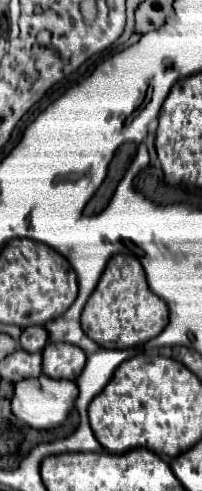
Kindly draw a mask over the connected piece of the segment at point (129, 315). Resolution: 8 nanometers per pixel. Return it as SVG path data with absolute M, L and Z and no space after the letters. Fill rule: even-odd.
M115 254L109 260L105 274L101 276L97 288L87 300L87 306L81 314L81 324L83 324L85 334L93 342L97 342L101 348L123 350L123 348L131 348L135 344L147 342L149 338L159 334L163 330L163 324L155 328L157 322L153 322L159 318L169 318L169 310L167 310L167 304L149 290L141 262L131 254ZM143 326L151 326L153 336L141 338Z

